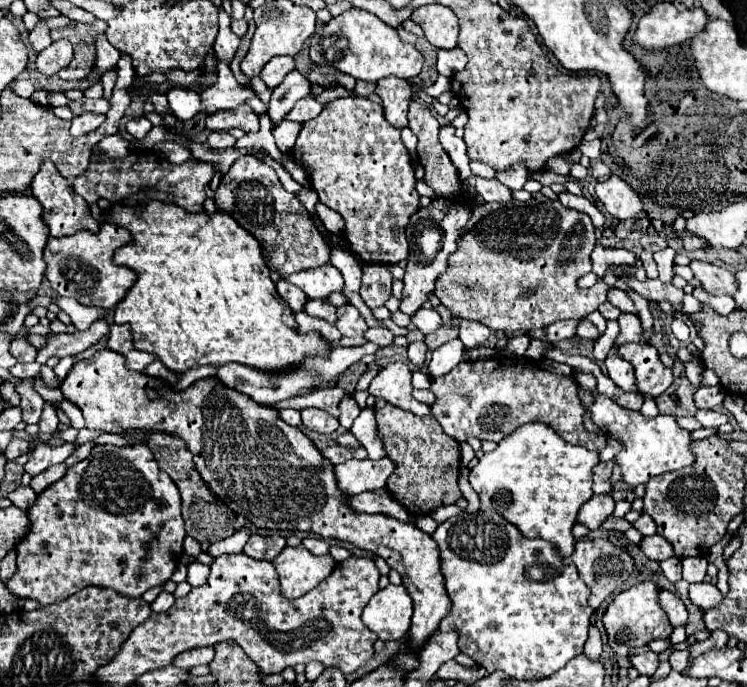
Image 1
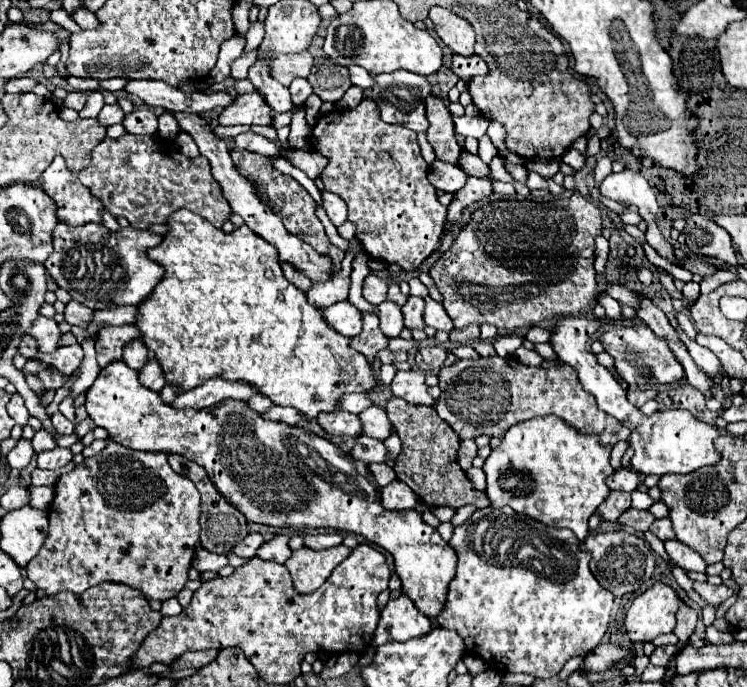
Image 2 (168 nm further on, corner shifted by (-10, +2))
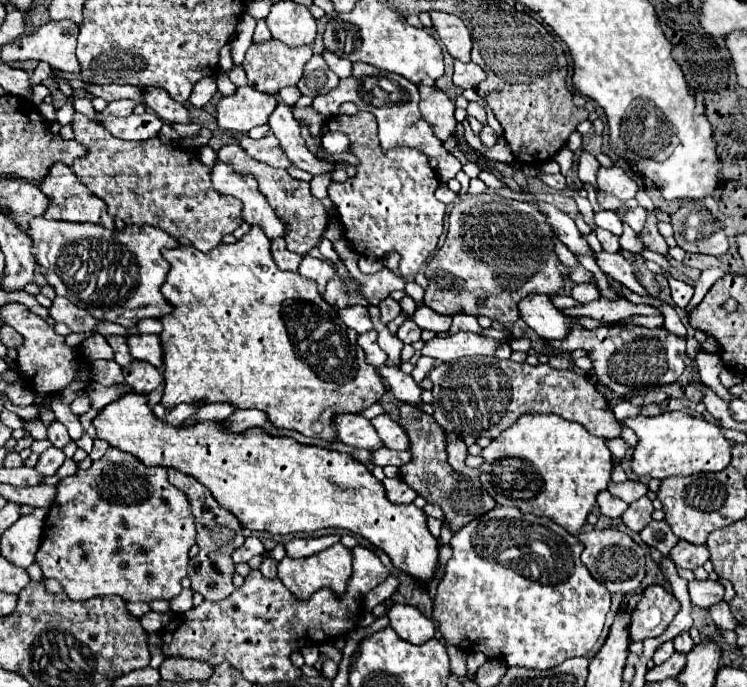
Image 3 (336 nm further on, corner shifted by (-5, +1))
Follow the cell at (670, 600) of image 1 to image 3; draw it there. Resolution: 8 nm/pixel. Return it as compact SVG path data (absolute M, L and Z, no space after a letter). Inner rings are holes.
M687 632L679 634L673 642L675 642L675 650L677 650L679 654L689 654L689 652L693 650L693 646L695 646L695 642L689 638L689 634L687 634Z

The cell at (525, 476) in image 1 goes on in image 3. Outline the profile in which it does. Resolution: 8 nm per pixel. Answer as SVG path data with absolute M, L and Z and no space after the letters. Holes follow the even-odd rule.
M523 414L499 438L491 440L481 456L485 464L479 478L497 504L547 516L571 534L577 534L585 524L597 494L607 490L613 470L605 440L557 414Z

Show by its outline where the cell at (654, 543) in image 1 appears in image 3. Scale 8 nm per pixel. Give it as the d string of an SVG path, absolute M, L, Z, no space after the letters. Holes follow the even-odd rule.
M679 540L669 556L677 566L687 568L687 570L695 570L697 566L703 566L709 560L709 548L705 544L695 546L685 540Z

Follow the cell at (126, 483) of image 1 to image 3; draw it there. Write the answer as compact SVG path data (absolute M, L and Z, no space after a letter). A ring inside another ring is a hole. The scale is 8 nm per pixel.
M109 448L101 460L95 460L89 470L79 470L75 476L69 476L61 480L57 486L57 500L49 508L41 548L37 552L37 562L43 570L45 578L55 578L63 584L65 594L71 600L89 600L97 596L115 594L121 596L125 602L151 602L151 600L171 600L181 592L181 580L187 576L187 564L189 564L189 548L195 544L195 524L193 514L189 512L189 500L185 500L185 494L177 488L173 488L167 480L167 468L149 468L135 460L135 456L129 456L127 452L121 452L119 448Z

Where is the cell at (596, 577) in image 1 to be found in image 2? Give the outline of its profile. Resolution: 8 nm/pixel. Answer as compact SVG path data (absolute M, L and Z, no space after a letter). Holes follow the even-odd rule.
M614 531L614 533L590 533L582 547L592 555L590 559L590 571L598 579L598 583L612 591L616 597L622 597L626 593L638 591L654 571L654 555L648 543L642 537L636 537L626 531Z

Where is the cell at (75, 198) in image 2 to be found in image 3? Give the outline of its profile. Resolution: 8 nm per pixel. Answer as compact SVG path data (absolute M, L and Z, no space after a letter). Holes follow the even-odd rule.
M57 162L51 166L49 174L43 178L41 182L41 190L45 192L45 196L49 198L49 208L45 210L45 218L47 220L67 220L67 222L93 222L93 224L101 224L105 228L115 228L115 220L113 216L107 214L107 206L101 198L97 198L93 192L89 192L89 188L85 184L81 184L75 176L75 172L63 164Z

